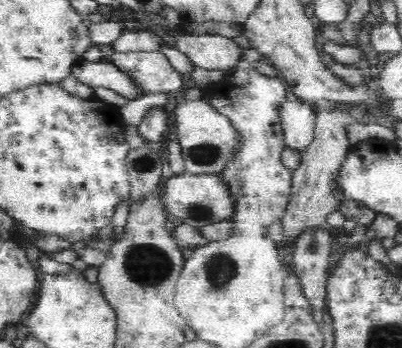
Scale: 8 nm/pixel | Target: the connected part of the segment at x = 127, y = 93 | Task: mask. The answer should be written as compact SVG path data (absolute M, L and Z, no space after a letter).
M101 59L97 62L82 61L72 69L72 74L91 88L102 87L121 95L128 102L135 101L145 95L151 95L143 90L128 71L117 67L113 62Z

